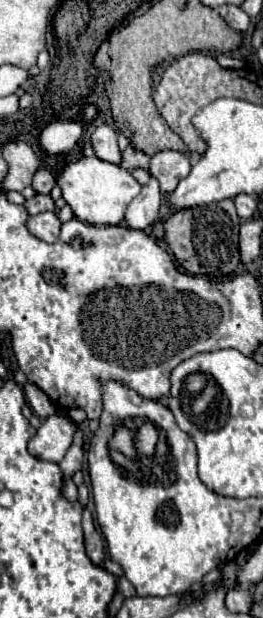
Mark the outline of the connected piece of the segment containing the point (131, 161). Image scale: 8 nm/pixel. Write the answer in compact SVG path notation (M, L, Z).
M128 145L128 147L122 151L122 163L120 163L120 167L126 169L126 171L134 171L136 167L148 169L148 163L150 163L150 157L144 155L142 151L134 149L132 145Z

